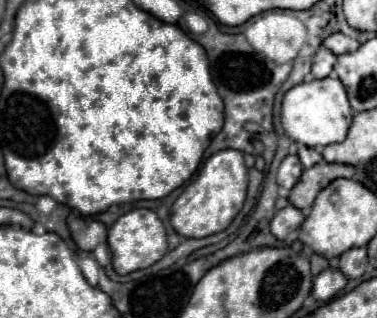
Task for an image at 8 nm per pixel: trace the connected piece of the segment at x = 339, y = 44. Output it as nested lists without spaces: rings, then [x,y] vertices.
[[[331,34],[331,36],[323,42],[323,46],[329,48],[333,54],[339,56],[339,54],[345,54],[345,52],[353,52],[353,50],[357,50],[359,42],[353,40],[353,38],[349,38],[349,36],[345,36],[345,34]]]

